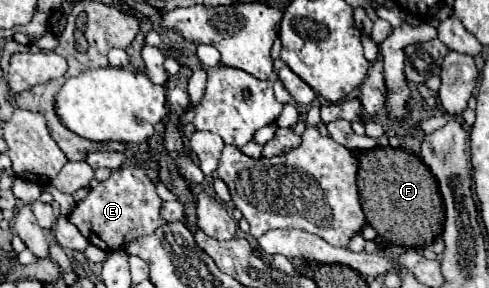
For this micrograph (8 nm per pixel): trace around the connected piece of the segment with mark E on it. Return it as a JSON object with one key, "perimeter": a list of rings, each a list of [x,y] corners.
{"perimeter":[[[144,155],[138,159],[138,163],[112,171],[112,175],[92,187],[88,197],[70,213],[70,221],[80,229],[80,233],[102,251],[116,251],[138,237],[154,233],[160,225],[164,225],[160,217],[162,199],[156,195],[156,183],[146,177],[146,169],[156,167],[156,161],[146,161]]]}

